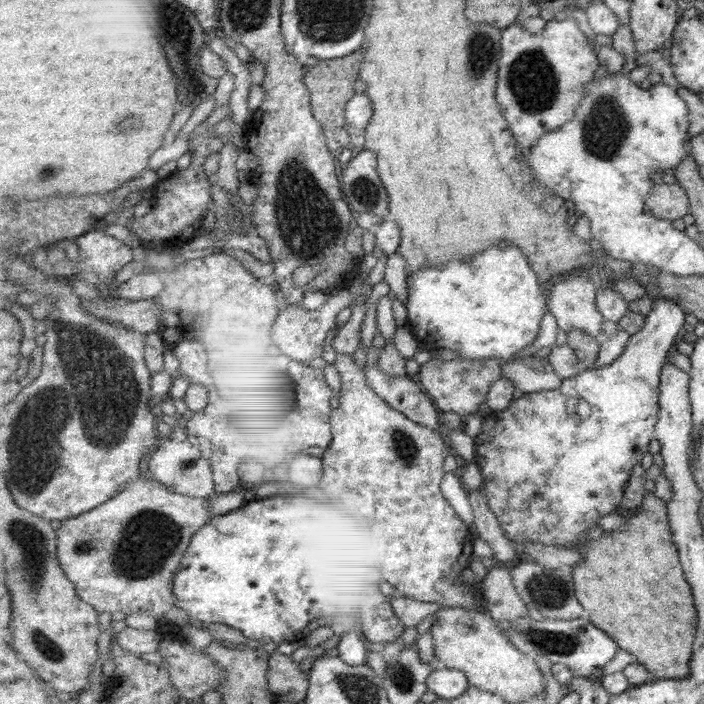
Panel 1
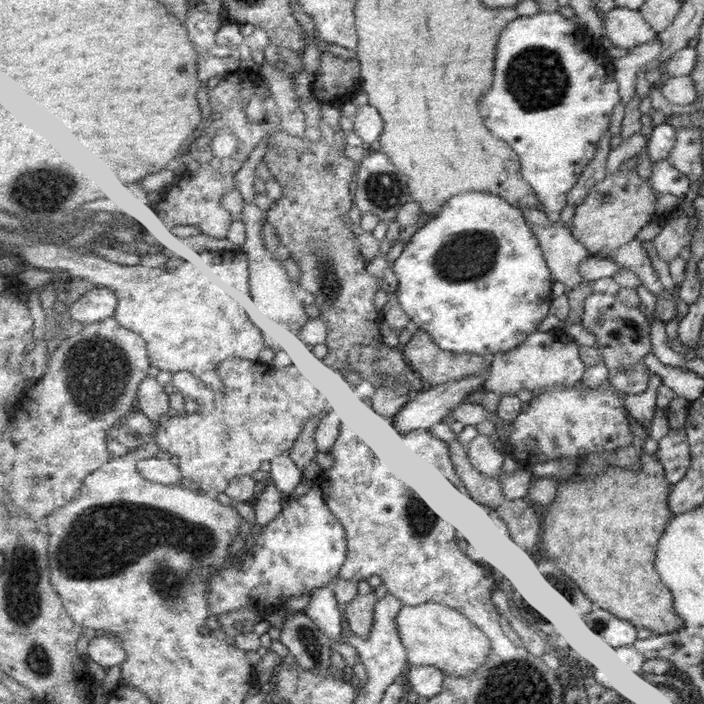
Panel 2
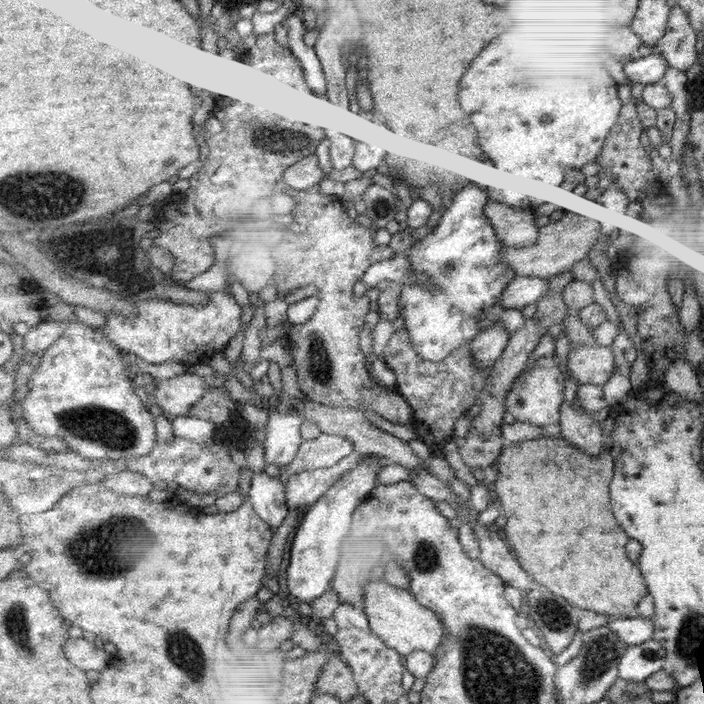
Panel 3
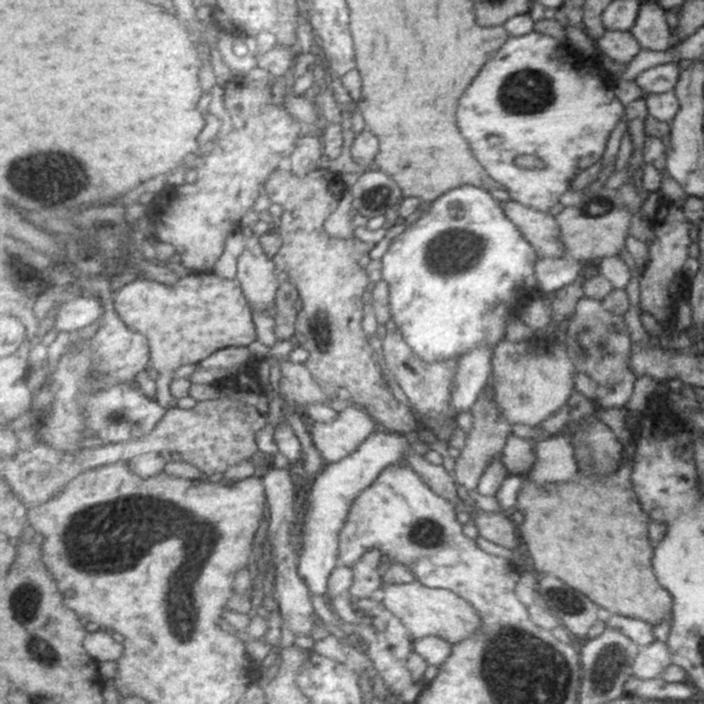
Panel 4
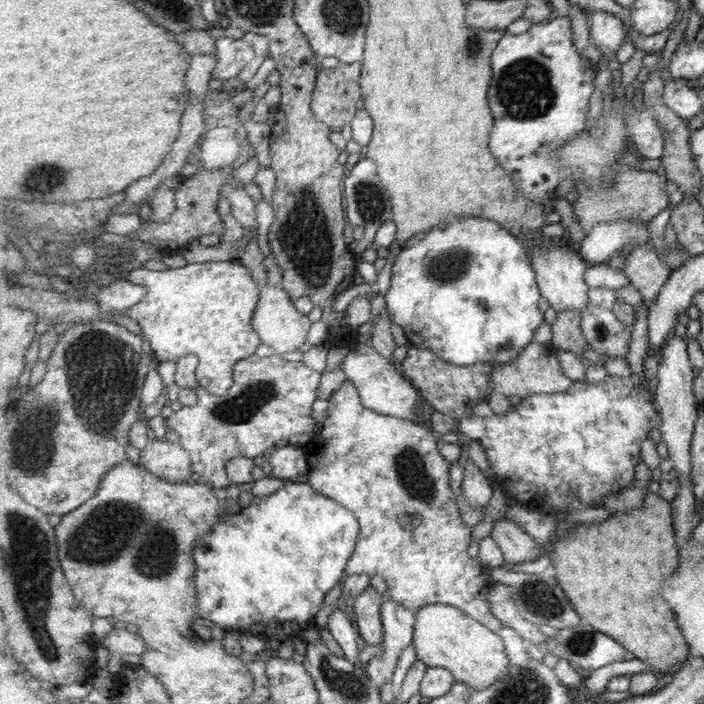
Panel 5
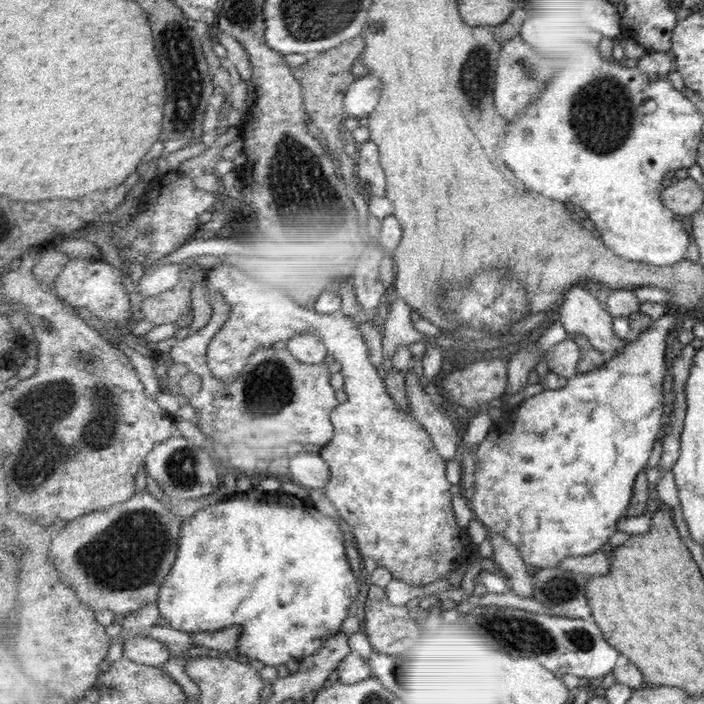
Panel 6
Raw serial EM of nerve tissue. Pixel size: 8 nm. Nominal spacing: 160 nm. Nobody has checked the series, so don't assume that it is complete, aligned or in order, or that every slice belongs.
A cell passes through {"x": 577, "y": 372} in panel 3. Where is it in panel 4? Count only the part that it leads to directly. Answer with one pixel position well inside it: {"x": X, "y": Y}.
{"x": 701, "y": 370}

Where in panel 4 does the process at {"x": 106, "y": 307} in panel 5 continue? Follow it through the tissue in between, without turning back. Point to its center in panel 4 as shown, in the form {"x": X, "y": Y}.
{"x": 77, "y": 316}

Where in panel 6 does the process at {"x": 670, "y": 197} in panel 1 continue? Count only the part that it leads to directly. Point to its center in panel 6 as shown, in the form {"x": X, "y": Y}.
{"x": 684, "y": 197}

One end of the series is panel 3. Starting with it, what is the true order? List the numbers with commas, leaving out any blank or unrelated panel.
3, 4, 2, 5, 1, 6

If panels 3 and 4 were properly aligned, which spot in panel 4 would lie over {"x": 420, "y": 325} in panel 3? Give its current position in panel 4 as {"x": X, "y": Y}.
{"x": 417, "y": 307}

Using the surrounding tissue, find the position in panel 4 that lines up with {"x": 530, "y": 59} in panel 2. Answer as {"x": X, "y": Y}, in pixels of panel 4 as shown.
{"x": 520, "y": 79}

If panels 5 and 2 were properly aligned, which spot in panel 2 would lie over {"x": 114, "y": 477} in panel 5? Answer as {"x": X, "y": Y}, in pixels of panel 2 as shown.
{"x": 112, "y": 483}

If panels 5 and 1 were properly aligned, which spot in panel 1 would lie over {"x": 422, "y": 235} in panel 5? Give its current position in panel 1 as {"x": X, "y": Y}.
{"x": 432, "y": 236}

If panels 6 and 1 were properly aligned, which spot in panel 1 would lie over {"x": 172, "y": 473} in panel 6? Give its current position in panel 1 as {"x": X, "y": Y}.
{"x": 177, "y": 478}

